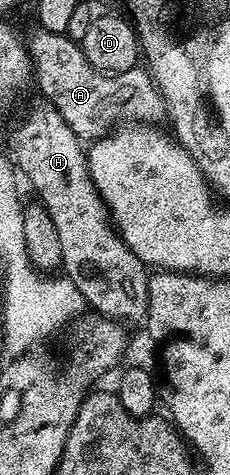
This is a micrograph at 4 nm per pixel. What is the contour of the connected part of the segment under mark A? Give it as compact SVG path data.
M33 30L32 40L27 40L28 54L32 56L34 83L45 100L74 129L82 141L95 141L104 138L121 122L127 113L129 120L139 120L144 125L156 125L166 115L164 98L156 88L156 82L143 66L137 65L129 71L109 75L96 71L90 61L86 61L80 44L68 38L67 34L58 35L49 31Z

